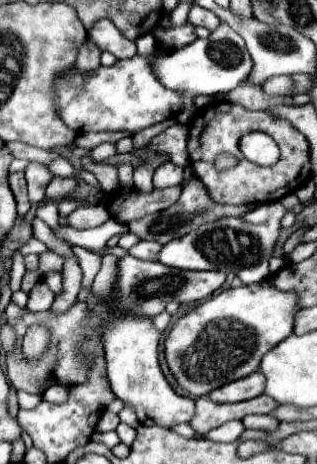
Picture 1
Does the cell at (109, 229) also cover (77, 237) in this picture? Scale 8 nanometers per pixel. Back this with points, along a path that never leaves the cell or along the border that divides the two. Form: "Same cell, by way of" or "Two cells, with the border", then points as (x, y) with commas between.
Same cell, by way of (93, 239)

